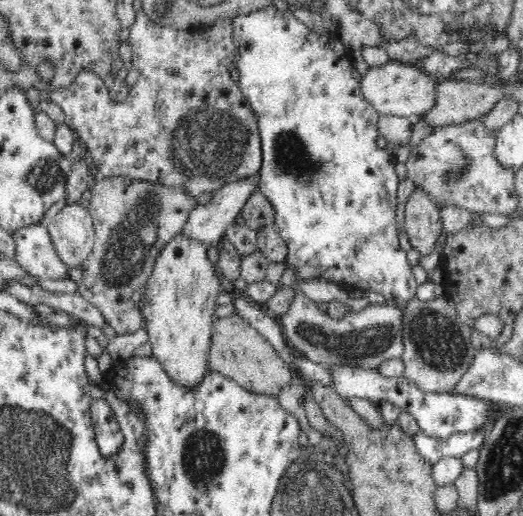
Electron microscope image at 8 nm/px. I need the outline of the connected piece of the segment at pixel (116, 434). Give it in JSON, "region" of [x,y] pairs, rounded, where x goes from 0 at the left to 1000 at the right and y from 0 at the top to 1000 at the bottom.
{"region":[[[187,771],[176,779],[174,802],[174,822],[189,880],[197,888],[212,888],[218,886],[218,880],[228,880],[233,864],[237,864],[237,843],[218,800],[208,791],[208,783]]]}

